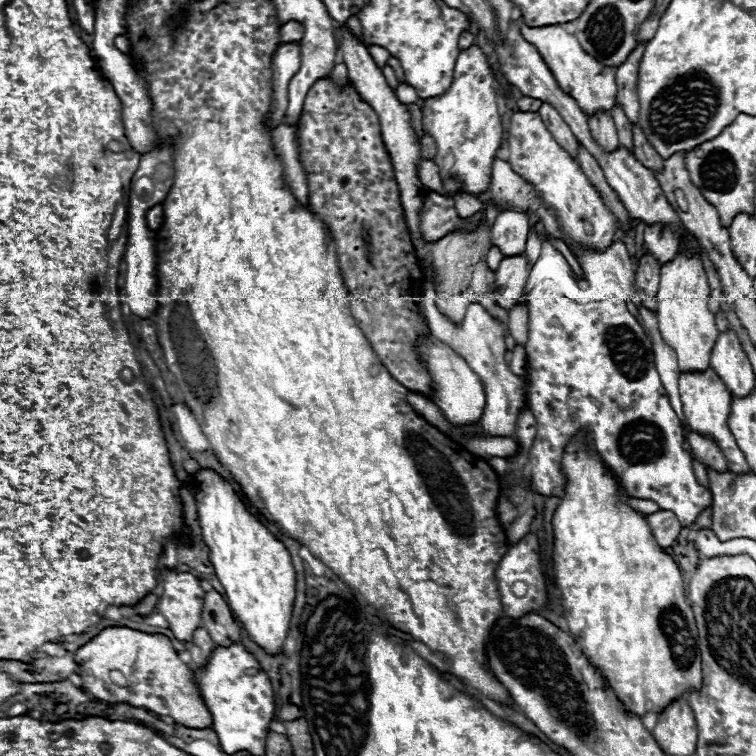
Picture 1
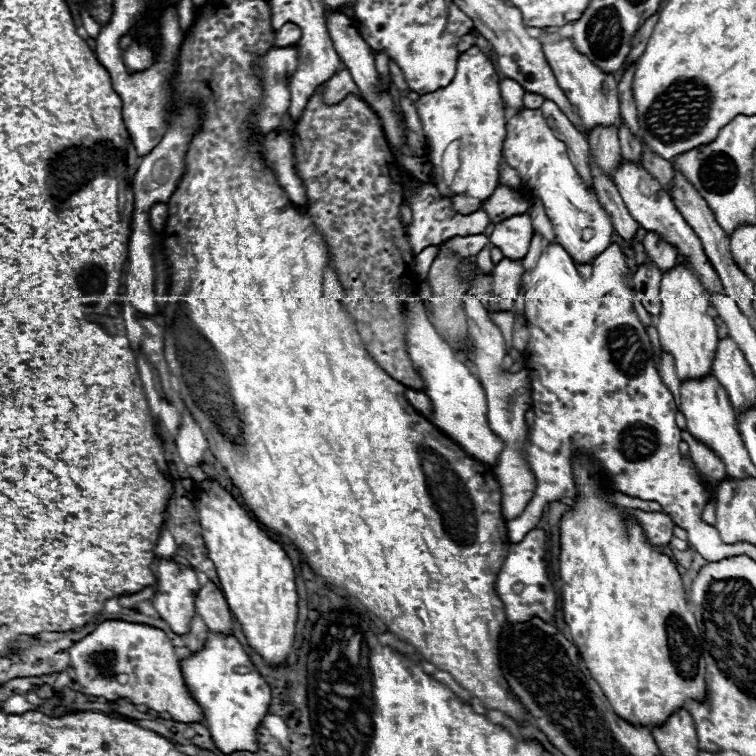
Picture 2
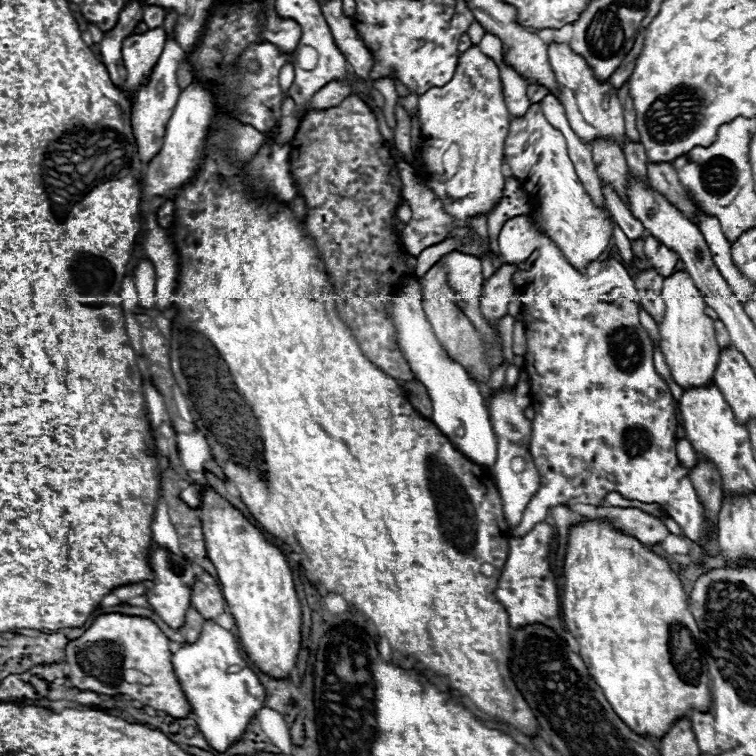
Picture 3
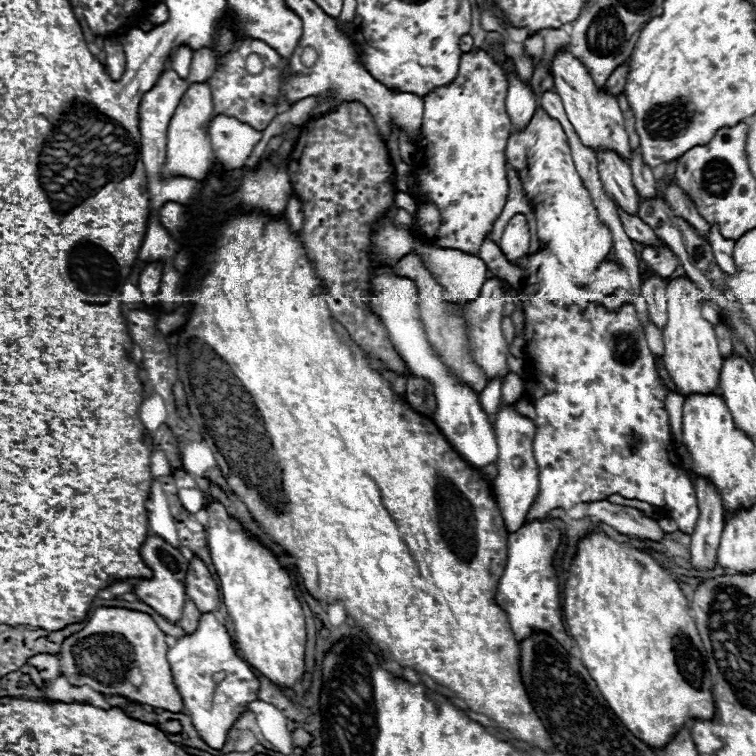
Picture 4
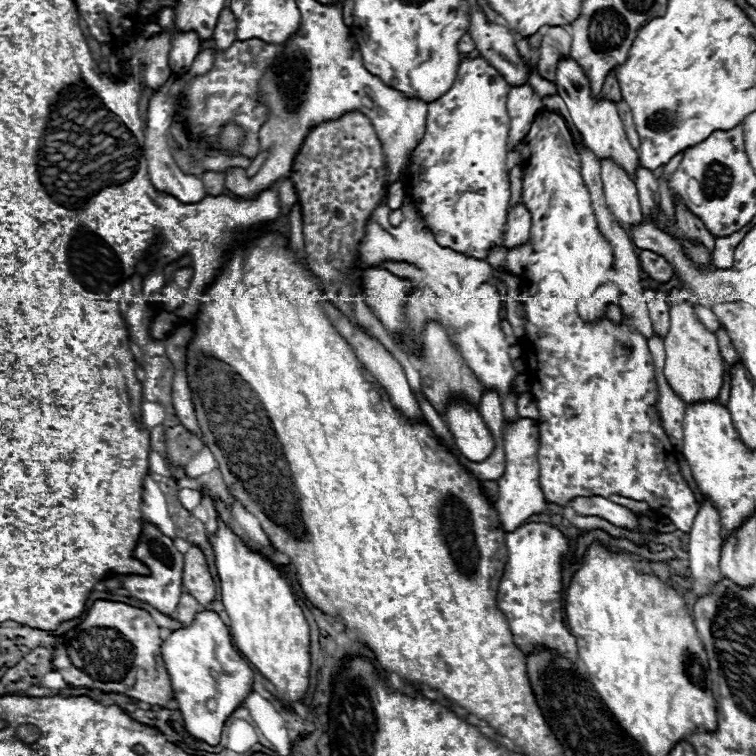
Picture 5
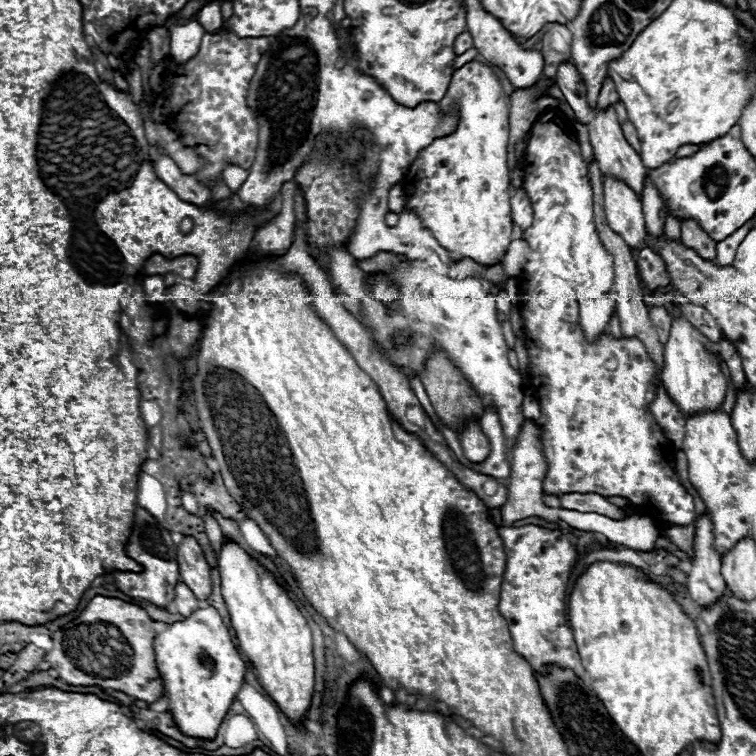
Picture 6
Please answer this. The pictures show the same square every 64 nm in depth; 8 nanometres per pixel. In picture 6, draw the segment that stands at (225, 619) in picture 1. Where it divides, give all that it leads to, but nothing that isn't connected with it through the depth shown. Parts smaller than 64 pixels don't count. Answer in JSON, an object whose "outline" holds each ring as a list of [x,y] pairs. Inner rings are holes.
{"outline":[[[184,536],[178,546],[176,560],[180,566],[180,580],[196,594],[198,600],[204,600],[212,592],[210,566],[202,554],[202,548],[192,536]]]}

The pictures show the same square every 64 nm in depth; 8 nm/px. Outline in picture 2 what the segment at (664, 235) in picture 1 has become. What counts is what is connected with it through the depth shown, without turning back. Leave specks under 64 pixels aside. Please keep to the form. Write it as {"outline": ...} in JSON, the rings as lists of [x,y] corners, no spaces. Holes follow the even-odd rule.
{"outline":[[[648,232],[646,238],[644,238],[644,248],[646,248],[646,254],[650,256],[650,260],[662,270],[662,272],[668,272],[670,268],[676,266],[678,262],[678,252],[674,246],[668,246],[662,238],[658,238],[656,234]]]}

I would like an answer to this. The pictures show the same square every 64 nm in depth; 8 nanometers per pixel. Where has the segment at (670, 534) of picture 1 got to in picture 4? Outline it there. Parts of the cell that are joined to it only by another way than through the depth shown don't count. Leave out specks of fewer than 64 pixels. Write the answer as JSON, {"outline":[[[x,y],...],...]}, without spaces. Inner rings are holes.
{"outline":[[[596,500],[596,502],[584,502],[586,514],[602,520],[610,528],[614,528],[620,534],[636,536],[636,538],[650,538],[650,540],[662,540],[664,532],[660,530],[658,522],[644,516],[636,508],[626,508],[618,504],[610,504],[608,500]]]}

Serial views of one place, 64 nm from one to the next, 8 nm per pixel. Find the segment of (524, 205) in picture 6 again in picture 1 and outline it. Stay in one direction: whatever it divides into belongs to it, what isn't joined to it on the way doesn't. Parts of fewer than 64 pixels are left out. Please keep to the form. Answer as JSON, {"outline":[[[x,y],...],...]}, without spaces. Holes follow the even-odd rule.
{"outline":[[[502,212],[492,226],[492,244],[498,246],[506,256],[522,254],[526,250],[528,230],[528,214]]]}

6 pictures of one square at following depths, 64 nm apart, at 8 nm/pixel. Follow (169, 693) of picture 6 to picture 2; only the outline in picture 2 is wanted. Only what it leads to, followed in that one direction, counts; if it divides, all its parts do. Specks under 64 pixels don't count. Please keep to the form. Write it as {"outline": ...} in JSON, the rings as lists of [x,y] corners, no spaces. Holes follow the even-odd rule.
{"outline":[[[208,630],[204,648],[188,658],[182,658],[180,670],[192,698],[204,712],[202,726],[208,728],[214,746],[224,754],[230,754],[234,750],[256,752],[256,728],[268,712],[270,688],[256,672],[242,644],[234,636]]]}

